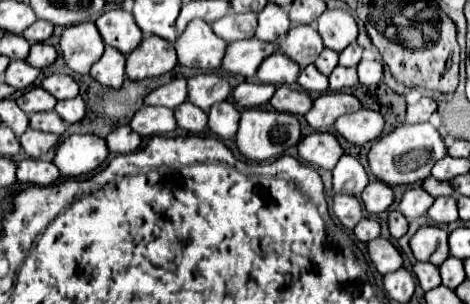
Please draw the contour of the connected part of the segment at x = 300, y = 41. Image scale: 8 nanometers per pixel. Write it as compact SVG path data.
M292 26L288 36L280 42L278 50L292 58L300 68L314 64L314 60L324 50L322 38L314 26Z

